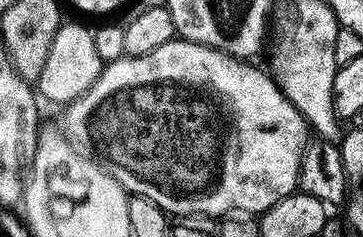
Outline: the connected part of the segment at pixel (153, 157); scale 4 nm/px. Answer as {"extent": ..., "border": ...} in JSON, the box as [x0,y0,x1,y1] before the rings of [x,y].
{"extent":[62,39,309,219],"border":[[[172,39],[169,43],[157,47],[157,51],[149,51],[149,55],[140,57],[124,55],[116,61],[106,62],[93,87],[89,87],[89,91],[85,91],[76,101],[66,106],[62,113],[64,129],[62,132],[72,145],[92,158],[95,164],[103,168],[122,189],[127,190],[128,194],[149,199],[157,203],[157,207],[161,207],[164,213],[175,217],[205,215],[222,219],[228,213],[261,215],[281,199],[296,192],[299,184],[299,168],[303,162],[303,148],[309,144],[309,126],[306,119],[300,115],[297,107],[285,97],[275,85],[274,79],[264,70],[262,73],[255,63],[230,57],[228,53],[223,53],[220,49],[205,47],[201,43],[182,39]]]}

